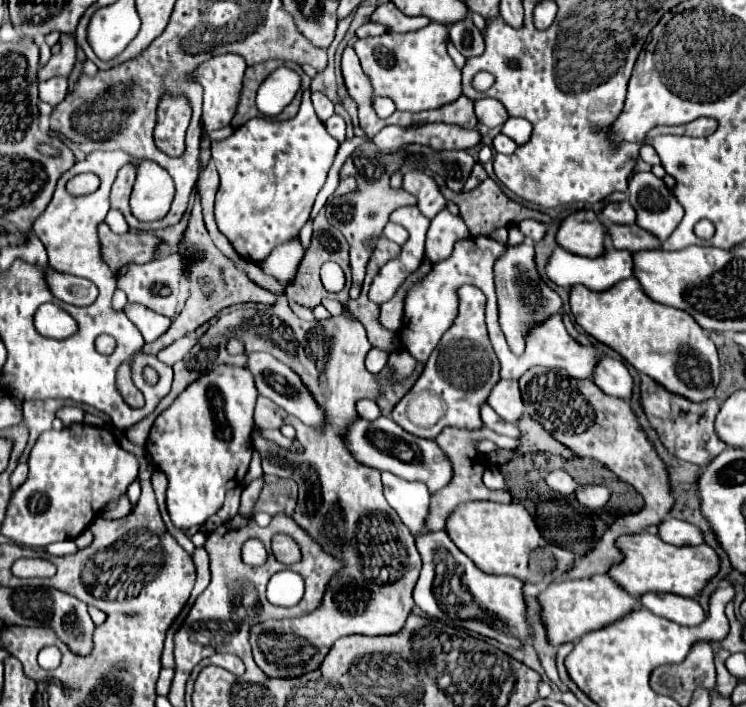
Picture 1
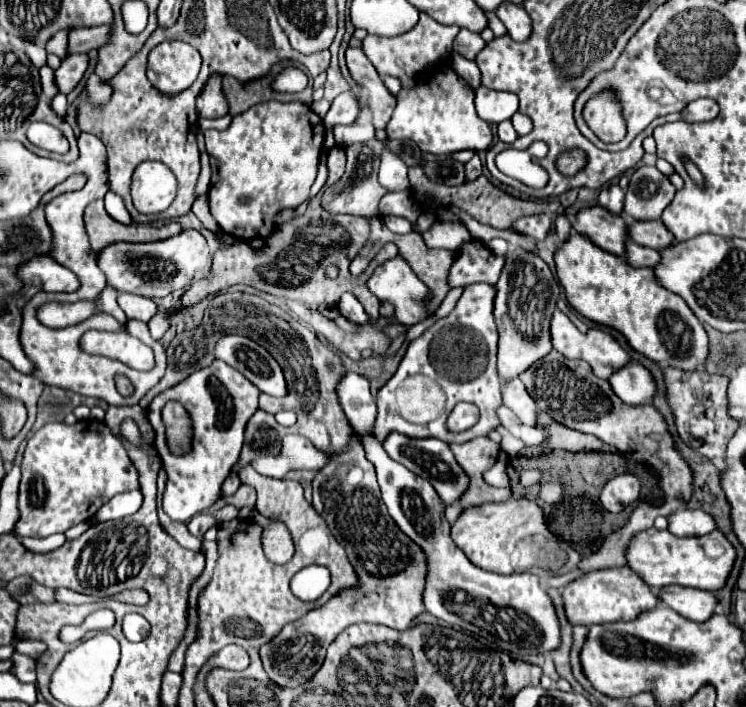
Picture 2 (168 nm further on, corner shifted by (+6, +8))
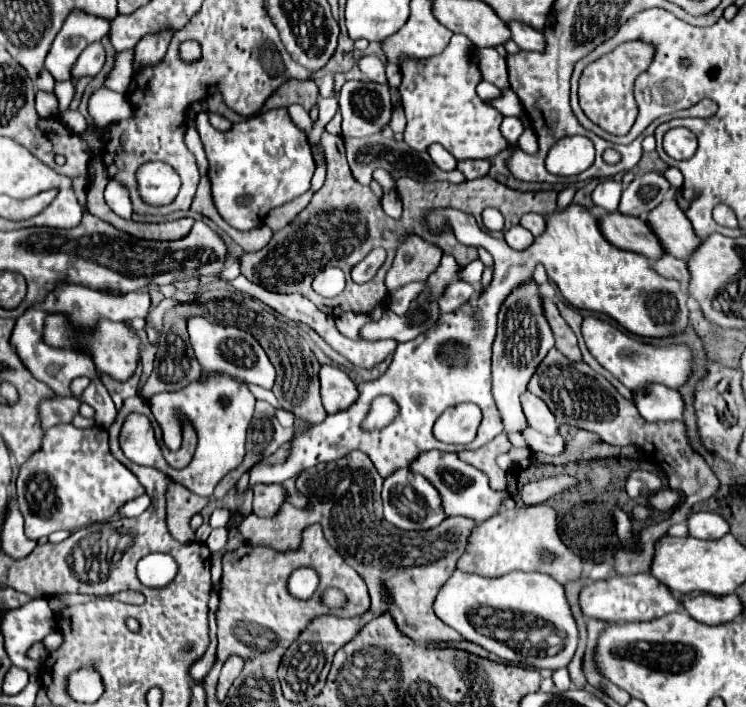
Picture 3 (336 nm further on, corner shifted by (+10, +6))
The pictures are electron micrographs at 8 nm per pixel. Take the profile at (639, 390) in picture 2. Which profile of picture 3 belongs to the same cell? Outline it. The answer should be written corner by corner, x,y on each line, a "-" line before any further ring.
651,384
633,394
639,414
647,422
657,420
683,420
683,400
677,390
663,384

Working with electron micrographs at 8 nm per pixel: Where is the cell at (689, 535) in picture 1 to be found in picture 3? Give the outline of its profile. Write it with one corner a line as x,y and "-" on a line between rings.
693,512
687,518
687,528
689,536
703,540
715,540
729,532
729,524
725,524
725,520
713,512

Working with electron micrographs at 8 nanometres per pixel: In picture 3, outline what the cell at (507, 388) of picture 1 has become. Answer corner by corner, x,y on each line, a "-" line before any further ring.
525,392
525,394
521,394
521,408
523,408
523,414
527,418
527,424
533,430
537,430
545,436
555,436
557,434
559,422
541,398
533,396
531,392

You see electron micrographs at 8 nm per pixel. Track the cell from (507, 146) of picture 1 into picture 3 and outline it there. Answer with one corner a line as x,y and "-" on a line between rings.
503,118
501,134
509,144
517,144
521,132
523,132
523,124
521,124
519,118

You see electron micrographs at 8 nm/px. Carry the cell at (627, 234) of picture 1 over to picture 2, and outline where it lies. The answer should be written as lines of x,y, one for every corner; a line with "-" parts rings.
649,220
649,222
633,222
629,226
629,236
641,246
649,246
653,250
665,250
673,244
673,234
663,226
661,220

